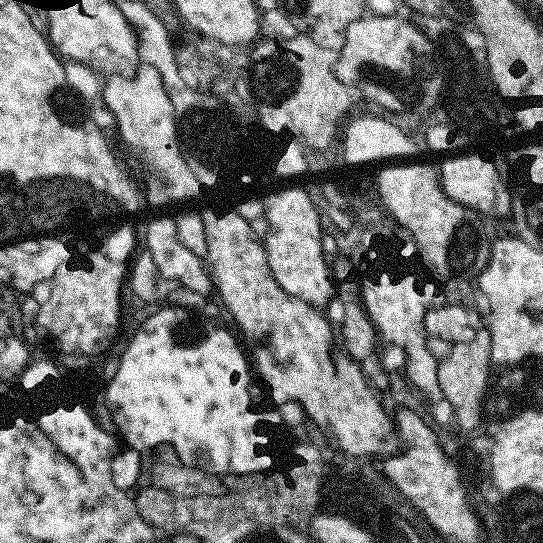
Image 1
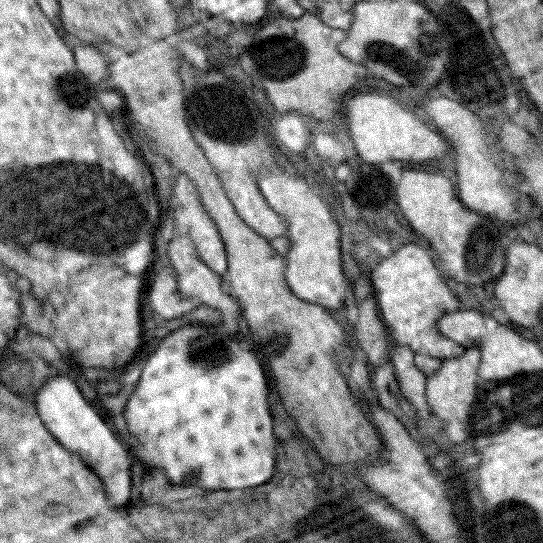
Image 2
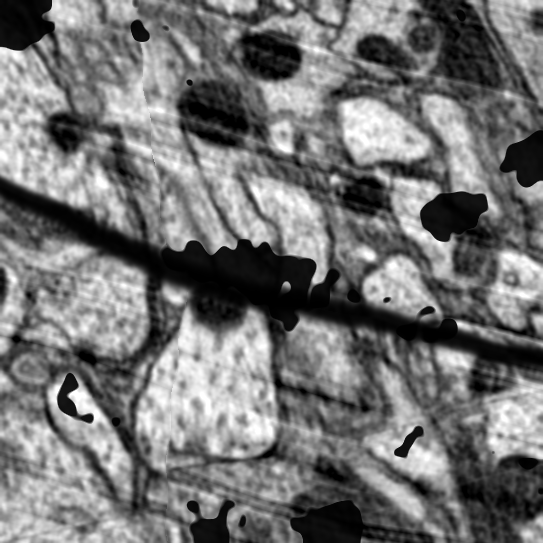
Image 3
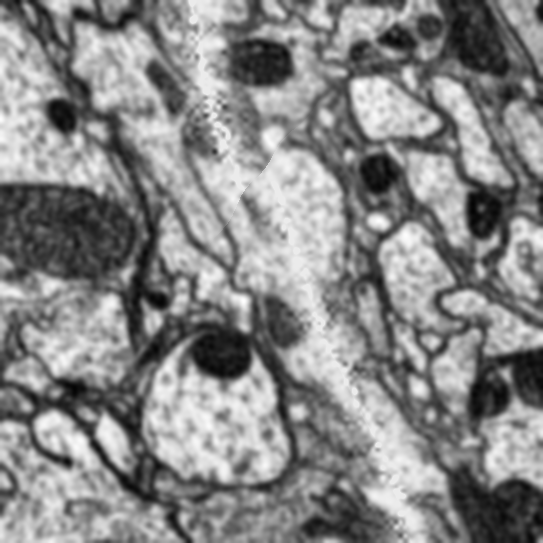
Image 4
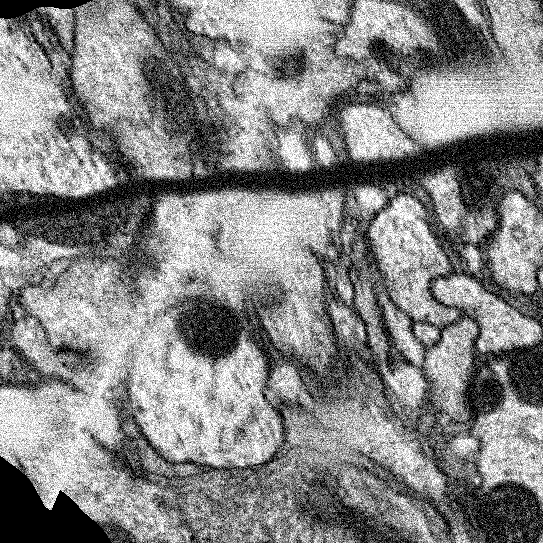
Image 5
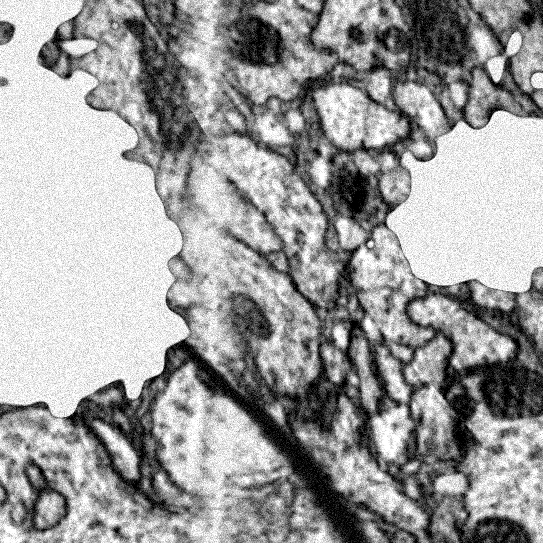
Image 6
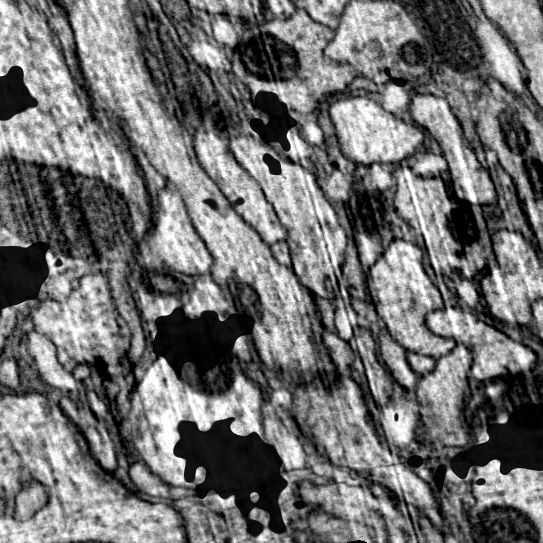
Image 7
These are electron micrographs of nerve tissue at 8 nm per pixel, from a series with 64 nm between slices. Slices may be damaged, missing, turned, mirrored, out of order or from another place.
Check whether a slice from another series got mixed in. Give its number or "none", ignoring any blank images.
none

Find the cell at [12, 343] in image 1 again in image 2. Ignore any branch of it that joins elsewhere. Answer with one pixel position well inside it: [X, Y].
[40, 369]

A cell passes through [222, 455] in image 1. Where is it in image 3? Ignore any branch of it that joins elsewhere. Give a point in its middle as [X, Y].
[207, 379]

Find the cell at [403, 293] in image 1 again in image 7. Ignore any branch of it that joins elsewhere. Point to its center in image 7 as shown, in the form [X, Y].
[402, 295]

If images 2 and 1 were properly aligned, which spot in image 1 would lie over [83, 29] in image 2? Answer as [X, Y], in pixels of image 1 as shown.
[73, 46]

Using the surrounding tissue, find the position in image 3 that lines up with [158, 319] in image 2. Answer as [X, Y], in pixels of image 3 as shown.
[168, 307]

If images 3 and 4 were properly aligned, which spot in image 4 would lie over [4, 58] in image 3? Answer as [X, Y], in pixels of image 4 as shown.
[3, 41]

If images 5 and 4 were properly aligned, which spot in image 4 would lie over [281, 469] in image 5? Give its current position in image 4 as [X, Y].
[291, 488]

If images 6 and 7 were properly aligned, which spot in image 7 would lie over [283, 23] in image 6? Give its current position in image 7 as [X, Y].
[299, 39]

